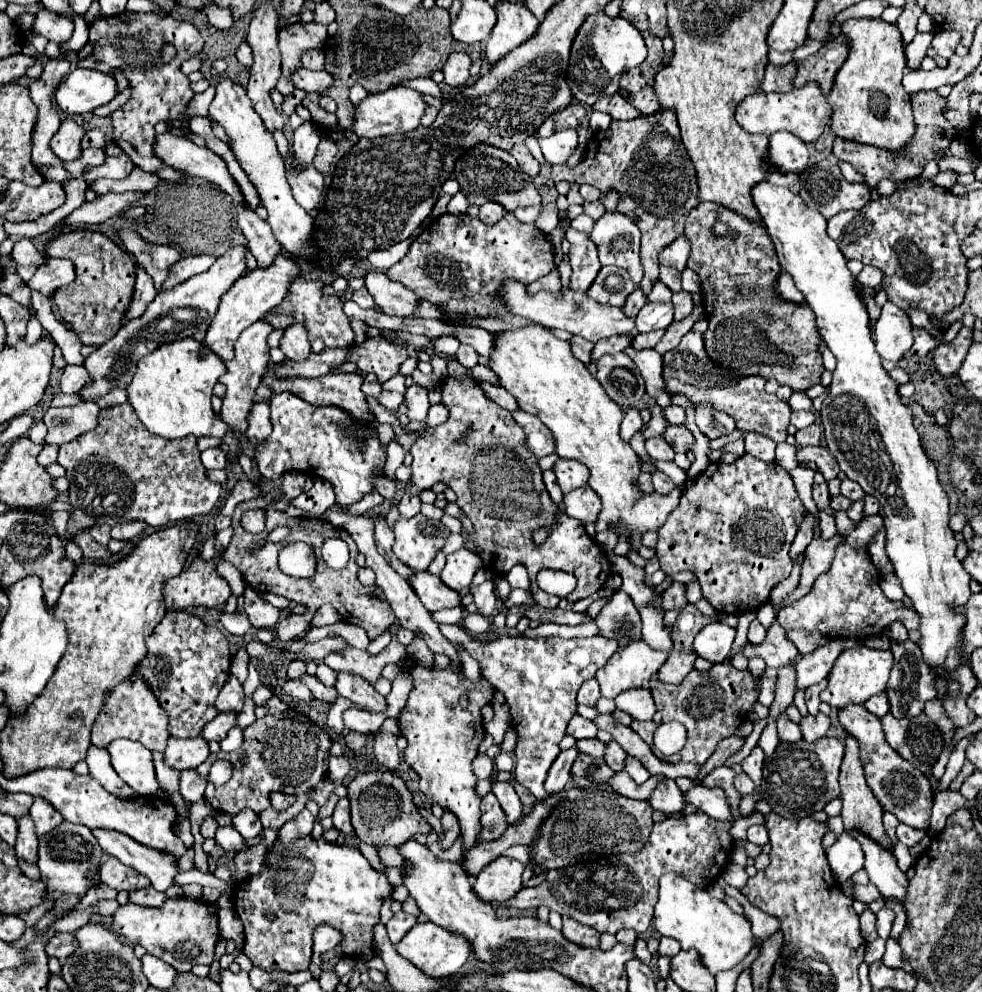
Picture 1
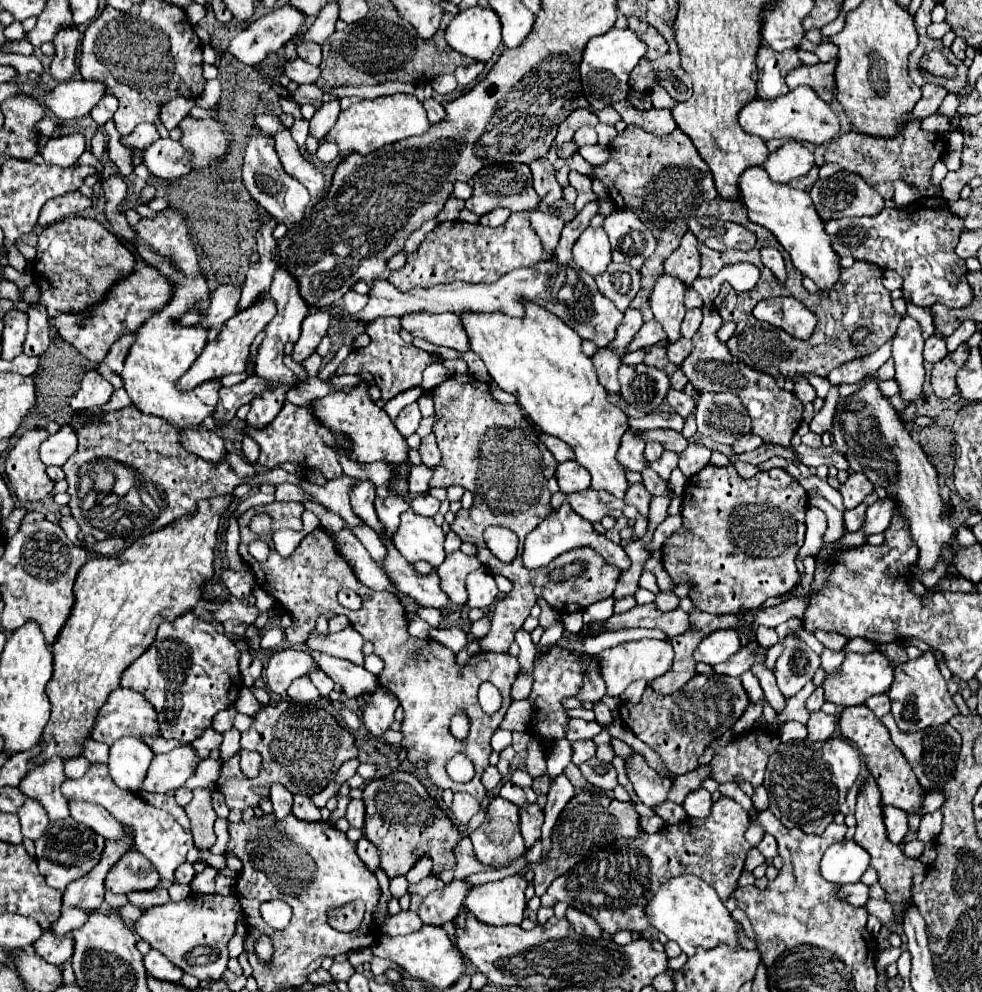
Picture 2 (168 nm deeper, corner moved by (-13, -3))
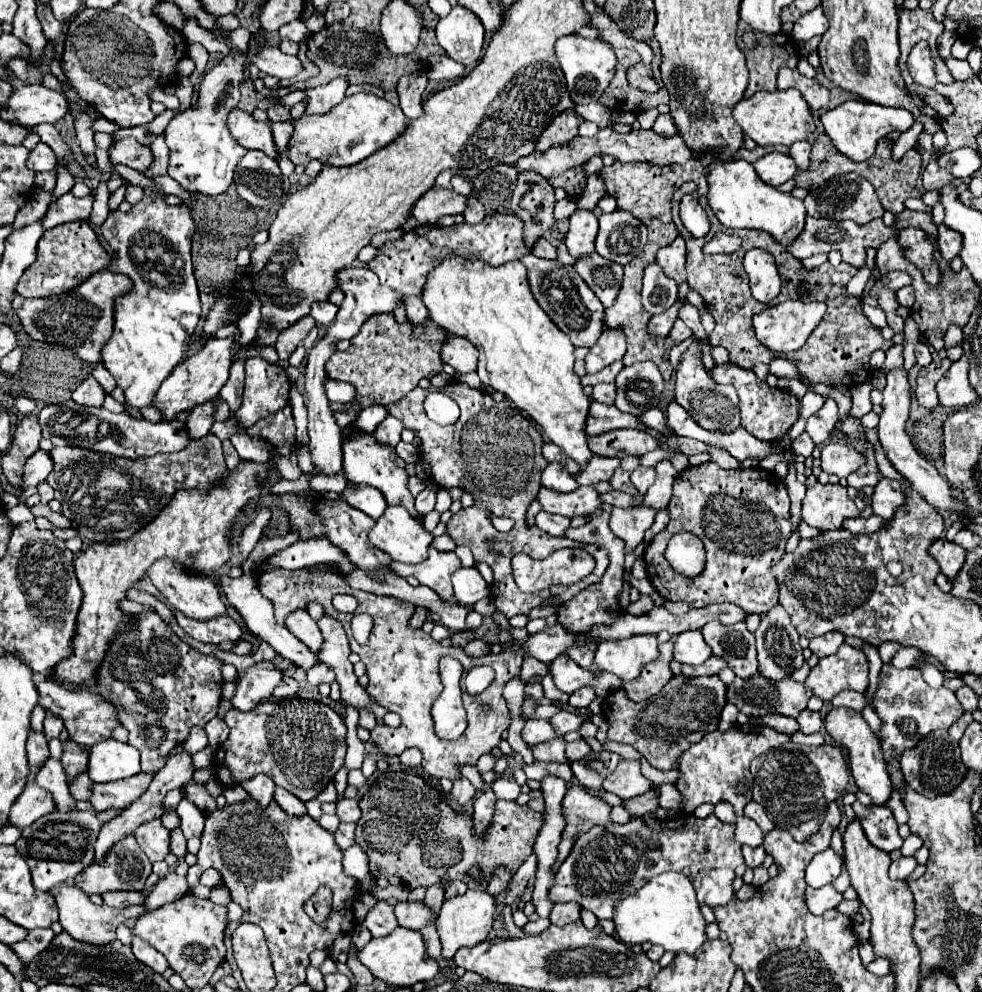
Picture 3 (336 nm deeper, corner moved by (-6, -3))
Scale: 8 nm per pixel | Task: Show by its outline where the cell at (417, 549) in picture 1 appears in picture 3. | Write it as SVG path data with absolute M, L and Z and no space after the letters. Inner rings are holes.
M388 506L386 514L382 514L370 530L370 542L376 548L390 554L396 562L406 564L426 560L432 540L432 532L402 506Z

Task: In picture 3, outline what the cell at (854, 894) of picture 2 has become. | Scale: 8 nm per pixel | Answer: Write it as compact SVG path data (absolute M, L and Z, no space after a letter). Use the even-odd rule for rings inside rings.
M832 884L830 886L822 886L818 890L806 888L806 904L808 904L808 910L812 914L824 914L826 910L836 908L842 900L844 900L842 892L838 892Z

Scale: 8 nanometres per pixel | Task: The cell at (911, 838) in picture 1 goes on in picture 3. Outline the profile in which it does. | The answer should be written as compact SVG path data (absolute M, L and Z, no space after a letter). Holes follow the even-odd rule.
M900 856L898 860L894 860L890 864L890 878L892 880L906 880L912 874L912 870L916 868L916 864L918 862L914 856Z

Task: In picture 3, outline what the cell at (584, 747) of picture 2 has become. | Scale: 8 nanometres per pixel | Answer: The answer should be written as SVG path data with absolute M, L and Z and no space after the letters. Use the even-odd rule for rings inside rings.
M554 738L554 740L542 742L542 744L534 746L532 752L534 752L536 760L560 762L560 764L568 762L568 758L566 758L566 740L564 738Z

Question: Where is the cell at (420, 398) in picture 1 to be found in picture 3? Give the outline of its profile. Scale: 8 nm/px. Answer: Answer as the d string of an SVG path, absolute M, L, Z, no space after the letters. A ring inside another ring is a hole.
M388 416L388 418L384 418L384 420L378 424L378 428L374 430L374 438L378 438L378 442L382 442L382 444L396 446L396 444L400 442L402 430L404 430L402 422L400 422L398 418L394 418L394 416Z

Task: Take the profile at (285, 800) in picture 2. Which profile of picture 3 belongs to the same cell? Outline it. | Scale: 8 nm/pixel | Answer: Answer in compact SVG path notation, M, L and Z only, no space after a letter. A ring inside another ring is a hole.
M258 774L258 776L250 778L250 782L244 782L242 786L250 792L252 798L258 800L258 804L260 804L262 808L266 808L266 806L274 800L274 788L276 788L276 786L274 786L272 778L266 778L266 776Z

